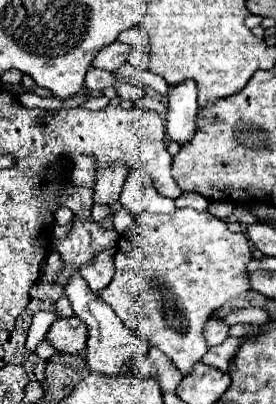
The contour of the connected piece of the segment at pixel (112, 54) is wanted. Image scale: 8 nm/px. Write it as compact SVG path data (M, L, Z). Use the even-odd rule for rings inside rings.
M114 41L108 47L104 47L104 51L100 51L96 55L96 59L94 59L92 65L96 69L102 69L102 71L116 71L120 65L124 65L128 61L130 51L132 51L130 45L120 43L120 41Z

